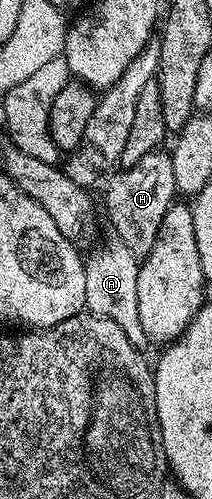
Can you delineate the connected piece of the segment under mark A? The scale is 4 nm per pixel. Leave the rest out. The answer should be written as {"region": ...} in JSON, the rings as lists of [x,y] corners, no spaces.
{"region":[[[111,238],[105,248],[99,249],[92,258],[86,259],[85,308],[99,317],[111,318],[121,326],[132,345],[144,349],[148,345],[139,321],[138,270],[139,258],[131,254],[122,240]]]}

